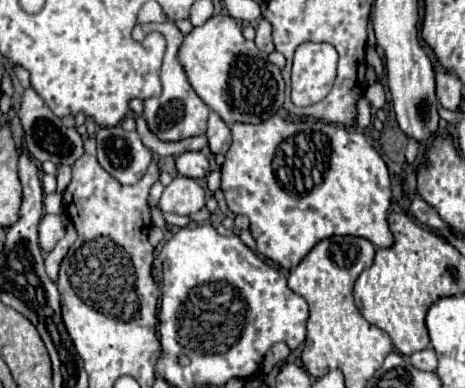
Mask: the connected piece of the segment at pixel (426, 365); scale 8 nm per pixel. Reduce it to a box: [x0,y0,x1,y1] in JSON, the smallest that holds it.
[411,347,437,371]

